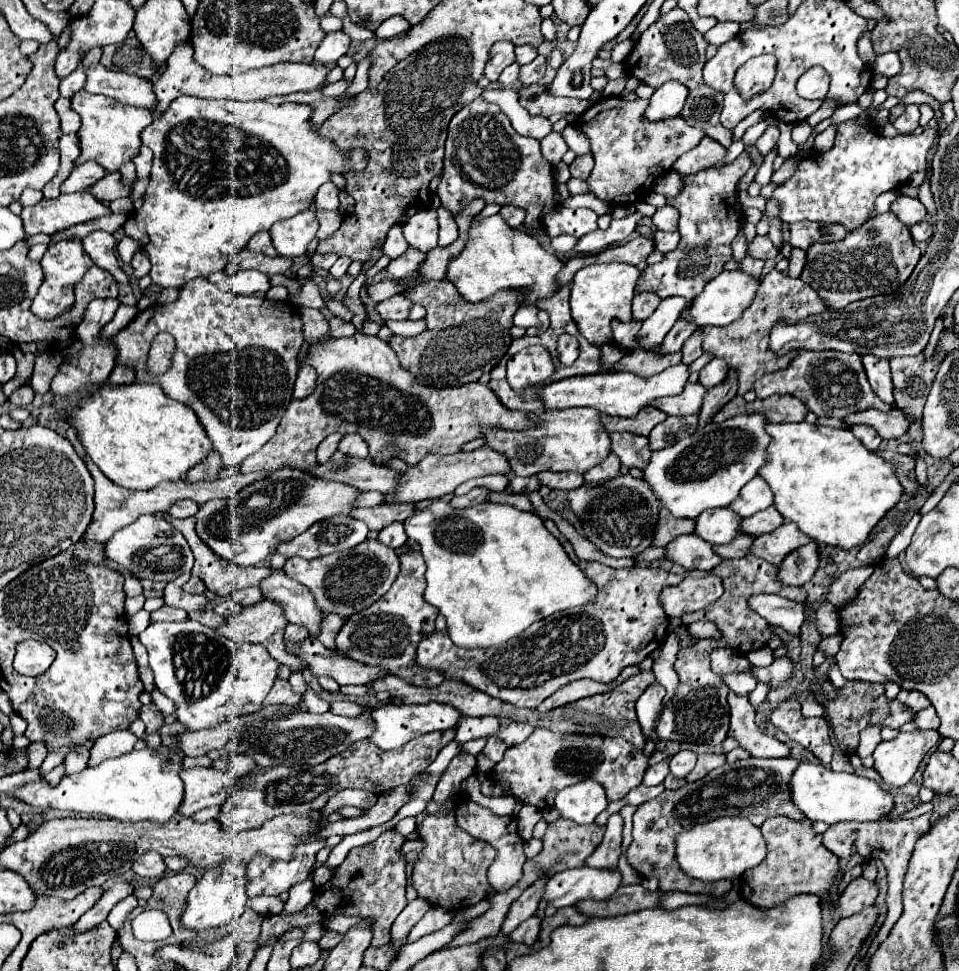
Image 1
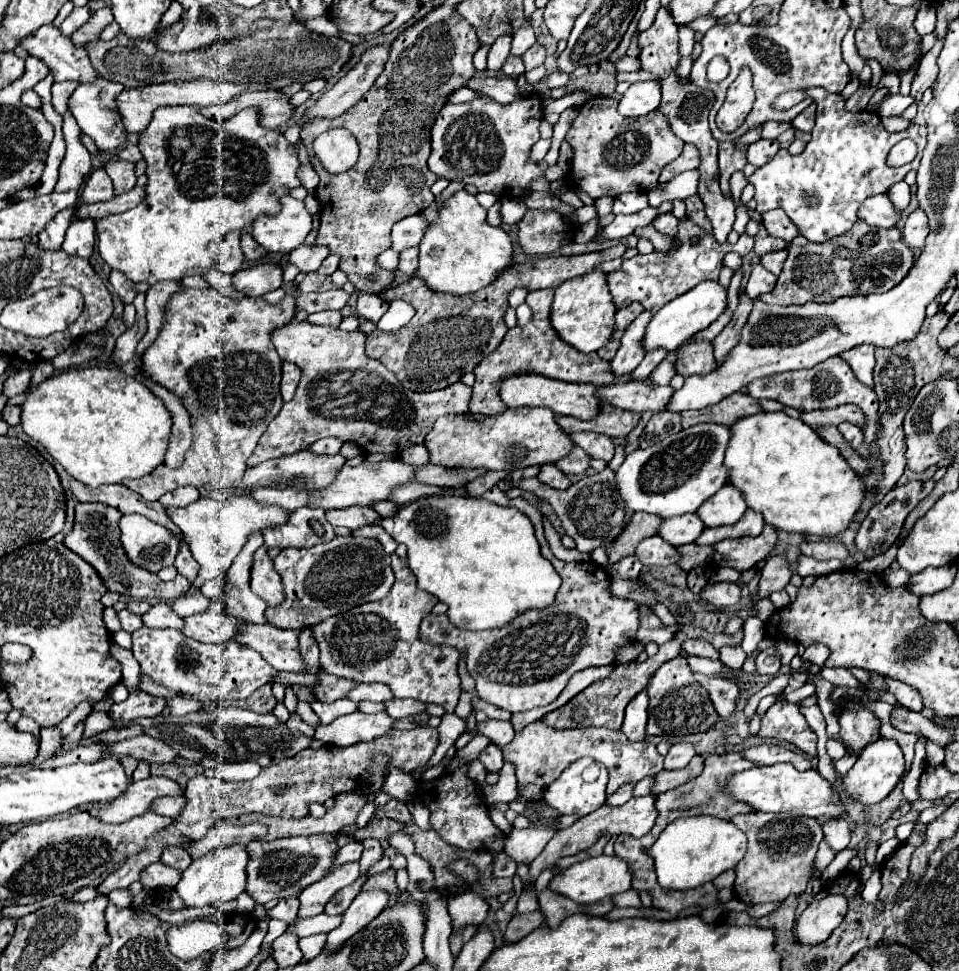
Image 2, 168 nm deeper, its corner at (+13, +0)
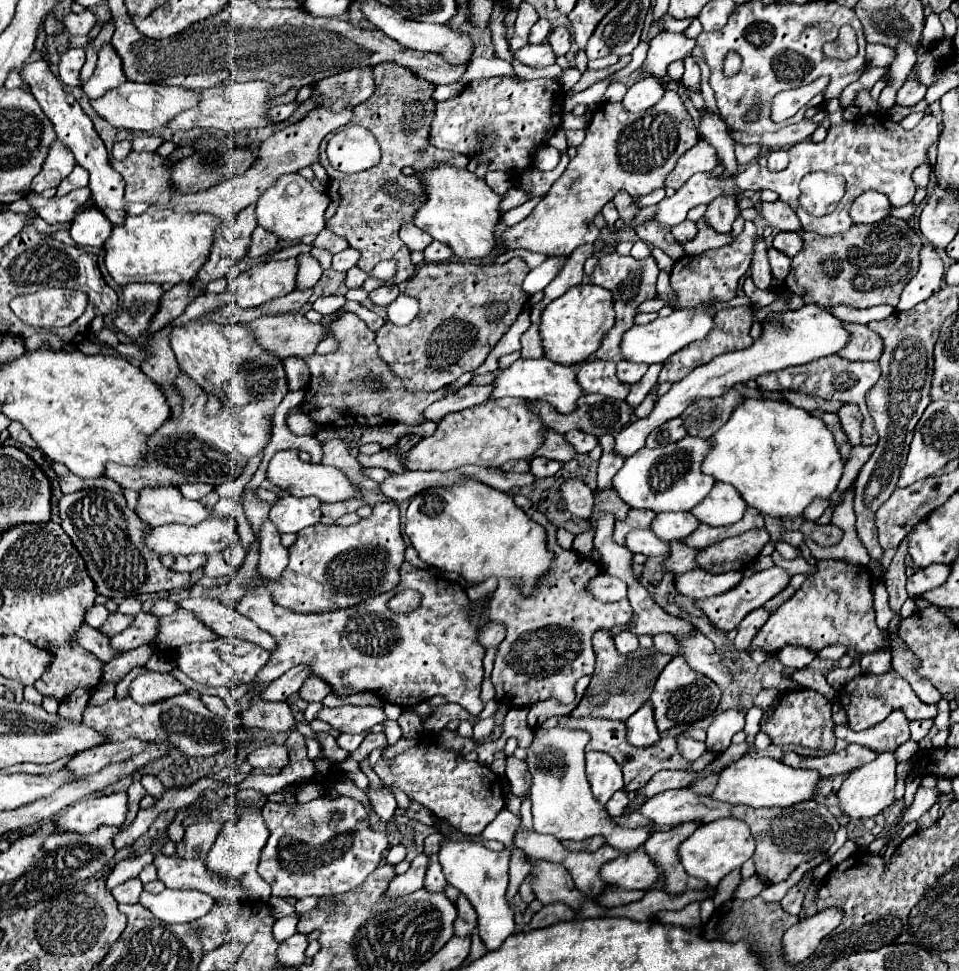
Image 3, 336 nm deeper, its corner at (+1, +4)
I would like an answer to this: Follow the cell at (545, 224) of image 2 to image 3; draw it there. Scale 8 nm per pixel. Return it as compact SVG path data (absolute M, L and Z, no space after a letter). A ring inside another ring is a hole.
M666 89L664 97L650 109L642 113L628 113L622 103L602 103L592 115L590 125L586 127L586 139L578 145L576 157L570 159L564 175L552 185L550 193L532 209L532 213L518 225L508 227L502 233L502 251L508 249L528 249L542 255L570 255L578 245L596 243L600 231L594 227L594 217L602 207L614 199L618 191L630 193L630 197L642 197L654 189L664 187L666 175L674 169L676 161L698 143L698 133L690 113L686 111L680 95Z

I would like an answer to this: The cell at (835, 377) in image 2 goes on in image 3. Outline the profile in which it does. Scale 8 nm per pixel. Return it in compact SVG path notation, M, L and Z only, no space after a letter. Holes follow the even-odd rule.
M828 355L822 357L818 361L800 365L800 367L788 367L782 369L778 373L766 373L760 375L756 379L758 387L764 387L768 391L784 391L784 389L792 389L792 391L802 391L808 395L818 395L822 399L834 399L834 401L842 401L842 403L856 403L864 415L864 423L862 423L862 445L876 445L878 443L878 433L874 429L874 421L870 419L870 413L866 409L866 393L874 387L874 383L880 377L880 367L878 363L862 363L862 361L846 361L840 359L838 355Z

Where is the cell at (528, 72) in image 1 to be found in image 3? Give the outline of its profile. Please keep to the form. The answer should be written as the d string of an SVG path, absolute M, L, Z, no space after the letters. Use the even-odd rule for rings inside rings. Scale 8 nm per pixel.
M556 27L554 33L550 35L550 41L548 43L550 43L550 47L554 49L554 53L558 57L568 53L568 49L570 49L570 37L572 37L572 33L570 33L568 27Z

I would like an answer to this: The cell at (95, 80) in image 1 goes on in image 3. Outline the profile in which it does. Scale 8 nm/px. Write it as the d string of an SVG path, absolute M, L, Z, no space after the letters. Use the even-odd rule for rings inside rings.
M72 49L68 53L64 53L60 57L60 79L62 83L66 83L68 87L78 87L80 85L80 71L82 71L82 65L86 61L86 55L84 55L84 49Z

